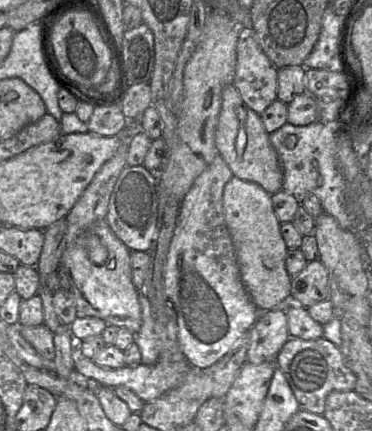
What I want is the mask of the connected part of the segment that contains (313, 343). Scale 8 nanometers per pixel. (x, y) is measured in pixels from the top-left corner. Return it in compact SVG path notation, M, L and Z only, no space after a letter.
M321 337L304 340L289 338L275 358L276 367L284 374L300 410L323 415L325 401L332 391L353 391L356 377L345 365L338 346Z

